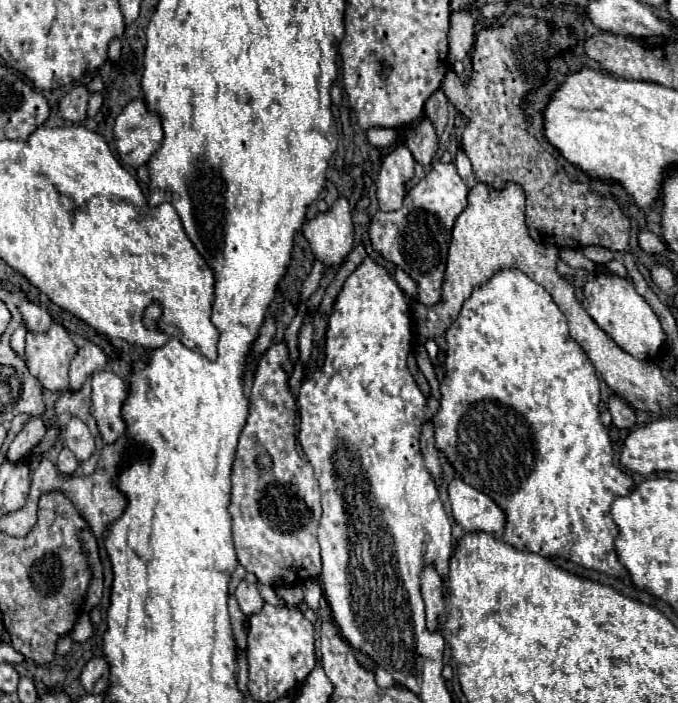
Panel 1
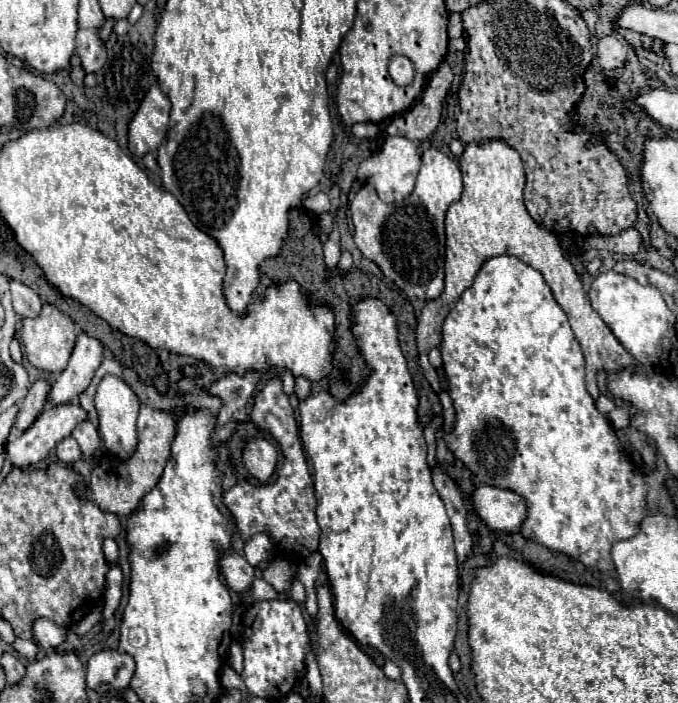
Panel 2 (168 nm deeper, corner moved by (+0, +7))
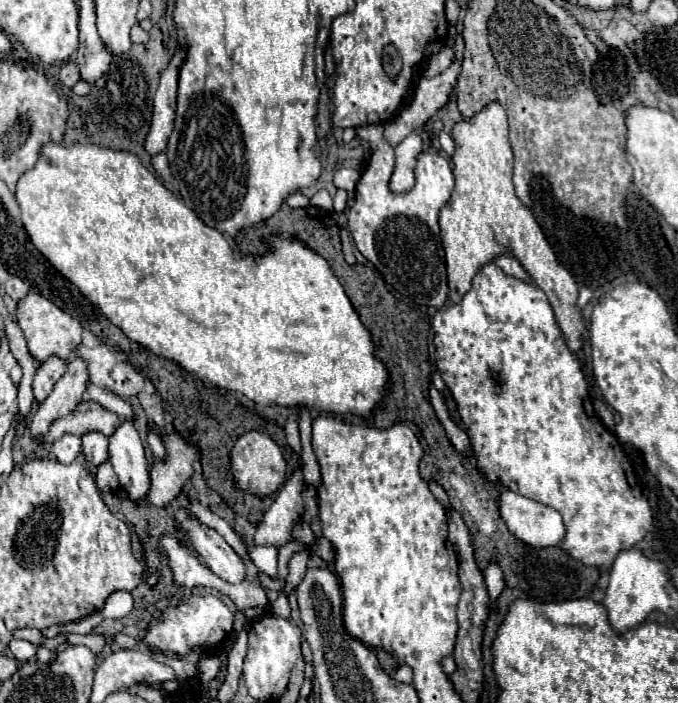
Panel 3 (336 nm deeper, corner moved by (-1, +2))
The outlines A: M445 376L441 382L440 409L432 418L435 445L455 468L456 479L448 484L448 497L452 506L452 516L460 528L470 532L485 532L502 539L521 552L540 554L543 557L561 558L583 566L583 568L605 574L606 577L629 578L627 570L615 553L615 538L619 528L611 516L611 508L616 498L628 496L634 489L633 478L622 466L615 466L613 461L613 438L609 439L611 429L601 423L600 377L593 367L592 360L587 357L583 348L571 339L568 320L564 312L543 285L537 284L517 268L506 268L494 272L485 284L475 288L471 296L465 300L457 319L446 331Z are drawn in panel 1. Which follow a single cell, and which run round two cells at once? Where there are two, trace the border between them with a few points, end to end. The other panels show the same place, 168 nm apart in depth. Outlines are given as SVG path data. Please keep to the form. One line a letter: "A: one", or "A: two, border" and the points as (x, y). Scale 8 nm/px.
A: two, border (457, 477), (472, 487), (486, 493), (504, 512), (505, 523), (501, 537)

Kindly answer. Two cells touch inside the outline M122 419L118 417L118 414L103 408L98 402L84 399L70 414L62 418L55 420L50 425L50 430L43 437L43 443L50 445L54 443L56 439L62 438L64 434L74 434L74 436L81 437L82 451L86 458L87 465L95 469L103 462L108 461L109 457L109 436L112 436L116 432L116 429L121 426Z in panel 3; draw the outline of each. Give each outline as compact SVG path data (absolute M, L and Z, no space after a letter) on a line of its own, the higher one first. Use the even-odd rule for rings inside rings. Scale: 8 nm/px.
M86 398L70 414L55 420L42 442L50 445L64 434L82 437L88 432L100 432L105 436L112 436L121 422L118 414Z
M88 432L81 437L82 451L87 465L95 469L109 457L109 436L100 432Z

